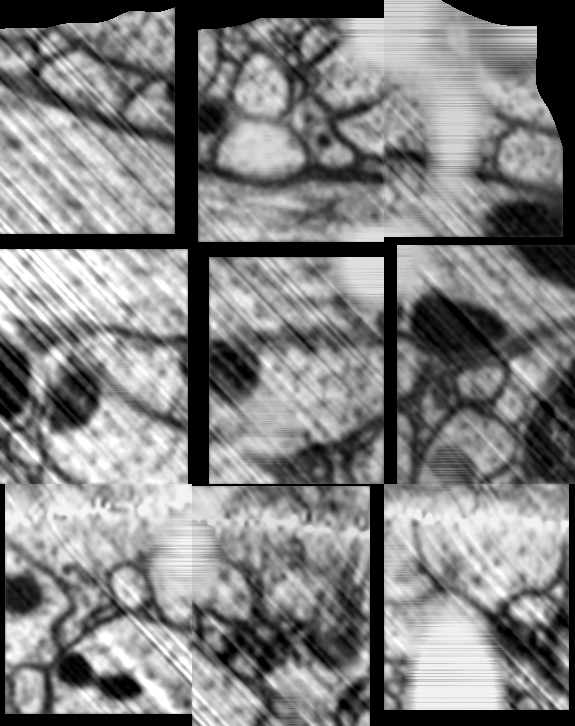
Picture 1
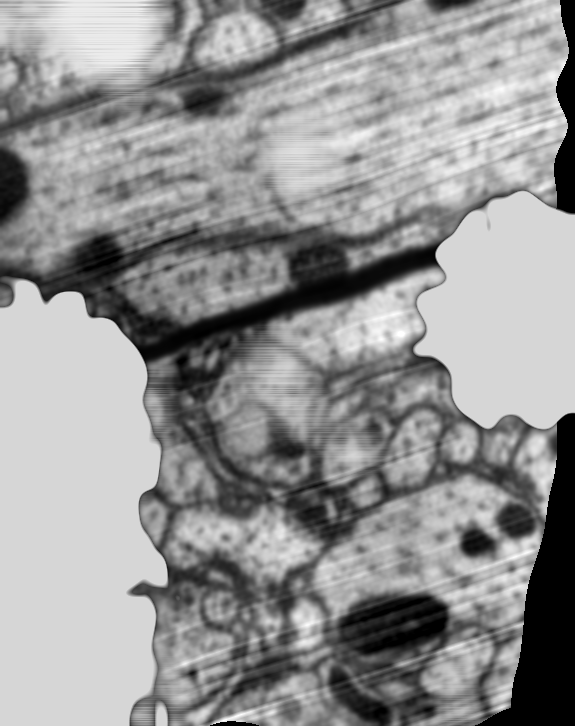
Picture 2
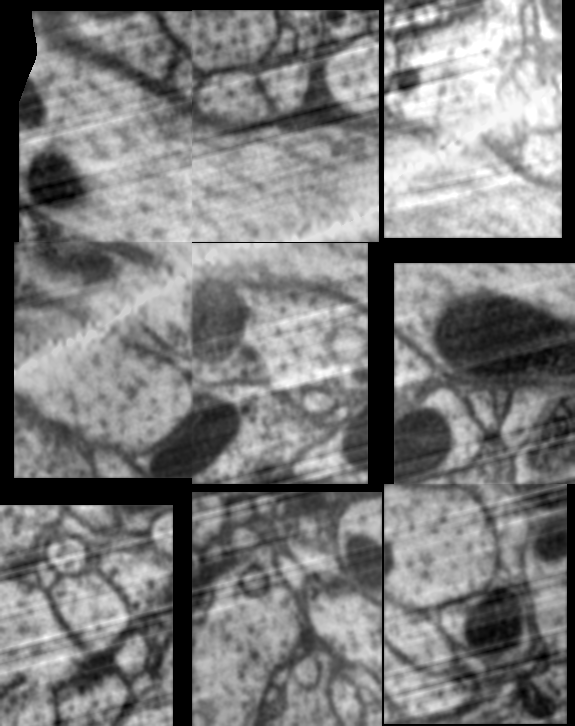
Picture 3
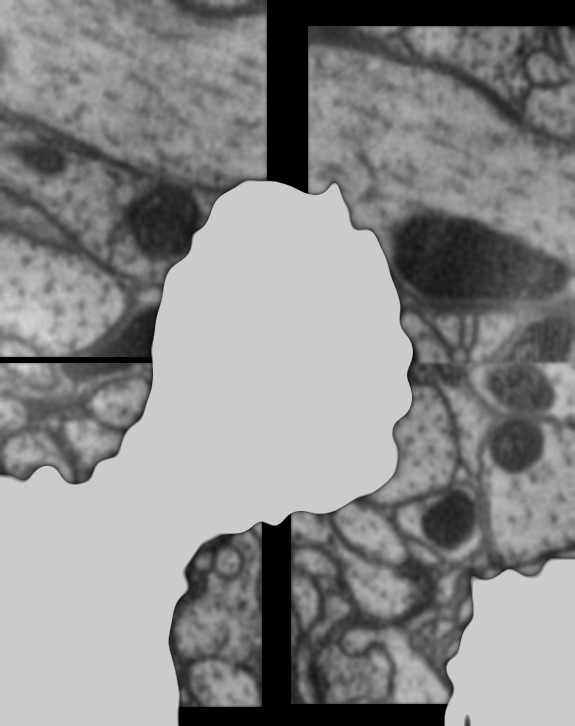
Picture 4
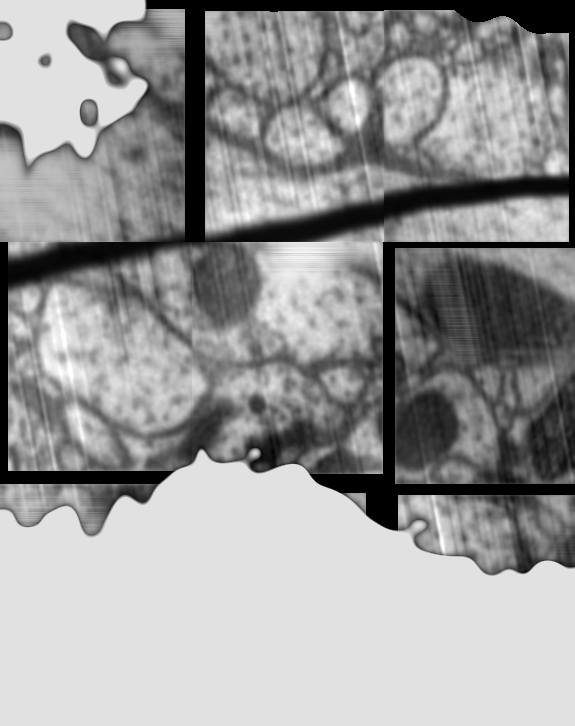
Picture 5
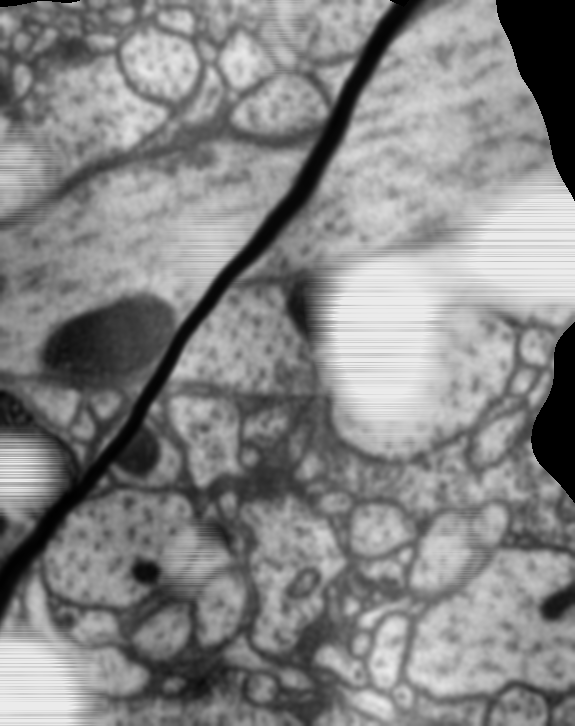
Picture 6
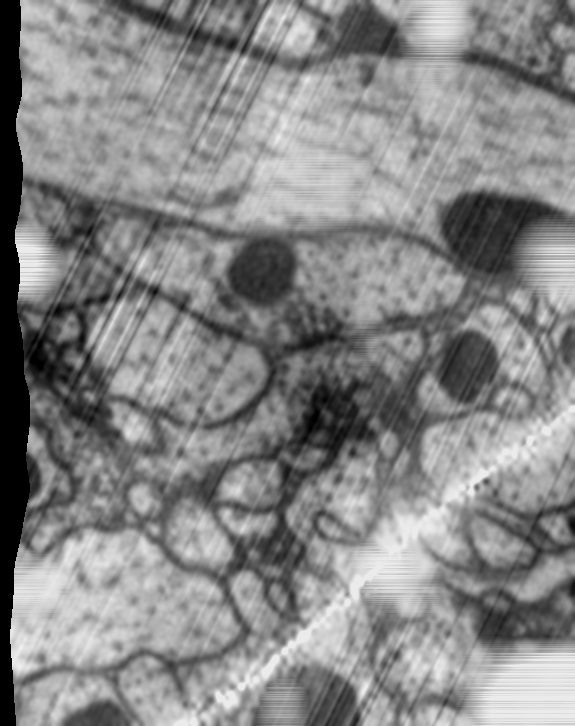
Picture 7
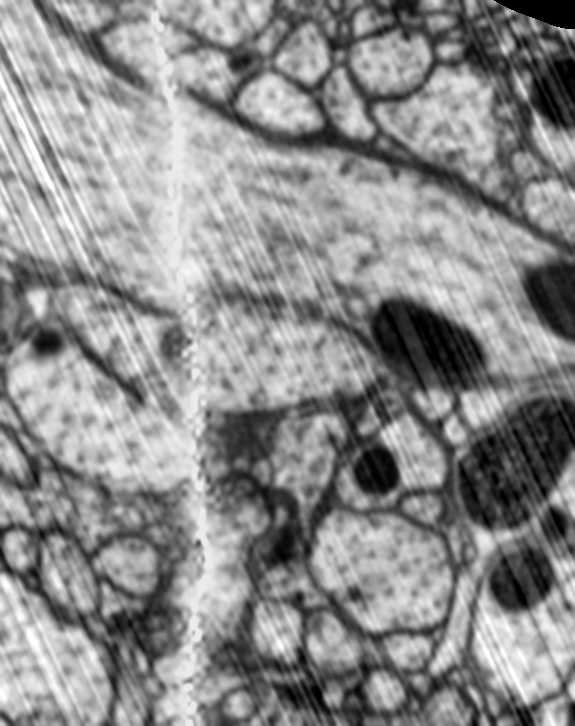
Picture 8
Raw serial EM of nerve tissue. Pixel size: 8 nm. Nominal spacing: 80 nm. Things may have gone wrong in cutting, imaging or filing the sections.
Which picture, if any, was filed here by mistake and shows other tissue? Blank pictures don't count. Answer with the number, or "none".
none

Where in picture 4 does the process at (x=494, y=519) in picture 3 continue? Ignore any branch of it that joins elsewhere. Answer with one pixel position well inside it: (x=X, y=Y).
(x=472, y=421)

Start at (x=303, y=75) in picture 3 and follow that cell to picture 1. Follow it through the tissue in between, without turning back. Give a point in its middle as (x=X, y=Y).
(x=263, y=91)

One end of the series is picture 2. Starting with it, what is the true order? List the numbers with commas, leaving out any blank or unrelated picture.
2, 1, 8, 6, 7, 5, 4, 3

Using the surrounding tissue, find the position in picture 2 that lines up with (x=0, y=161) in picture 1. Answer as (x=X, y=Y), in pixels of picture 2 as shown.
(x=483, y=49)

